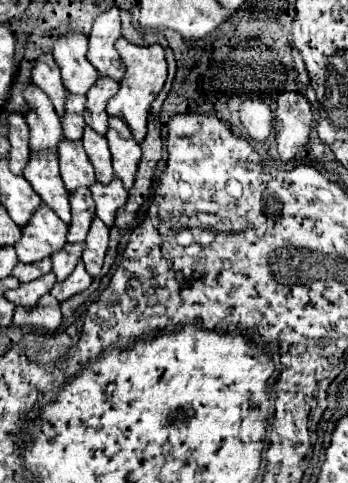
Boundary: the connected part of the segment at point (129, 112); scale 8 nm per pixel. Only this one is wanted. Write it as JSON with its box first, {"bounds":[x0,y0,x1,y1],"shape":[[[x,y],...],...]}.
{"bounds":[106,38,166,144],"shape":[[[120,38],[116,42],[116,50],[122,58],[122,62],[126,64],[126,74],[120,82],[120,90],[118,94],[108,102],[106,112],[110,116],[122,118],[128,128],[132,130],[132,136],[138,144],[142,144],[144,136],[146,136],[146,124],[148,124],[148,114],[150,114],[150,106],[156,100],[156,96],[160,94],[164,82],[166,82],[166,58],[164,58],[164,48],[154,44],[154,46],[134,46],[130,42],[126,42],[124,38]]]}

